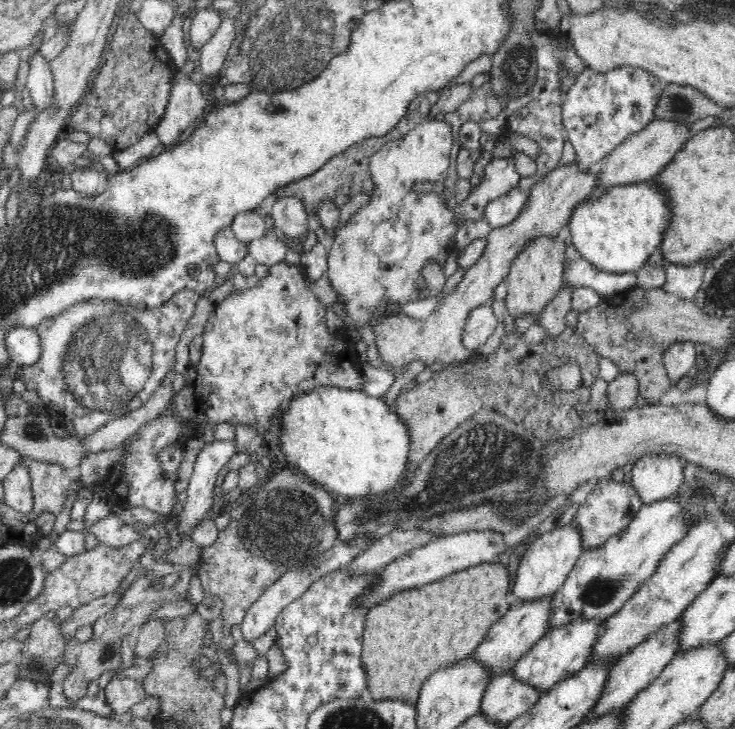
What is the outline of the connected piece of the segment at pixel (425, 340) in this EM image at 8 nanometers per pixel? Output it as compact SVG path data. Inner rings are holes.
M578 164L560 166L534 184L528 190L524 208L517 217L506 226L492 229L485 239L484 254L476 264L465 269L465 274L452 290L446 294L438 308L431 312L427 319L414 319L403 311L396 310L395 314L378 314L374 321L375 342L382 357L384 368L392 368L401 372L404 366L414 360L422 360L426 366L431 364L460 364L470 356L472 351L462 343L465 318L474 308L489 304L493 299L494 289L500 282L506 280L509 266L518 252L530 239L539 235L555 236L568 224L573 207L581 200L590 196L596 186L596 174L592 170L580 170Z

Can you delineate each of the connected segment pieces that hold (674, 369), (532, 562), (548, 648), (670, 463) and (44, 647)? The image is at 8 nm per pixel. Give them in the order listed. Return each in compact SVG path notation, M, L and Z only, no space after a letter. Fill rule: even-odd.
M690 341L672 342L663 354L663 363L668 376L677 382L685 374L693 371L697 351L696 344Z
M572 522L536 537L530 546L526 546L516 570L516 580L514 580L514 586L512 586L512 594L519 598L519 604L553 596L568 578L568 573L576 564L576 560L578 560L583 550L580 533L574 528Z
M604 620L572 621L559 629L551 629L522 658L516 661L513 668L513 677L526 685L532 686L538 693L547 693L558 685L560 681L571 677L581 668L586 668L589 660L589 651L596 642Z
M667 453L648 454L633 463L631 484L642 503L653 504L679 492L684 464L678 456Z
M44 616L28 626L30 634L25 639L18 661L20 679L32 679L50 688L50 675L63 662L62 655L68 646L60 632L57 619Z

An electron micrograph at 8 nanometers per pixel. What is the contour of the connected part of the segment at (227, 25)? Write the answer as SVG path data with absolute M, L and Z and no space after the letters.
M234 13L225 14L220 28L212 39L200 49L200 66L202 78L208 79L220 74L220 70L228 63L227 56L232 41L236 39L236 18Z

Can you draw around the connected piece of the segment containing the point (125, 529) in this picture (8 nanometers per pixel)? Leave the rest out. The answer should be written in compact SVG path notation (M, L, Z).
M110 512L109 516L96 522L96 524L92 524L92 526L87 526L84 520L72 519L68 522L66 529L84 534L94 534L100 543L112 548L122 548L122 546L126 546L126 544L130 544L140 538L140 533L136 531L136 528L123 522L113 512Z

